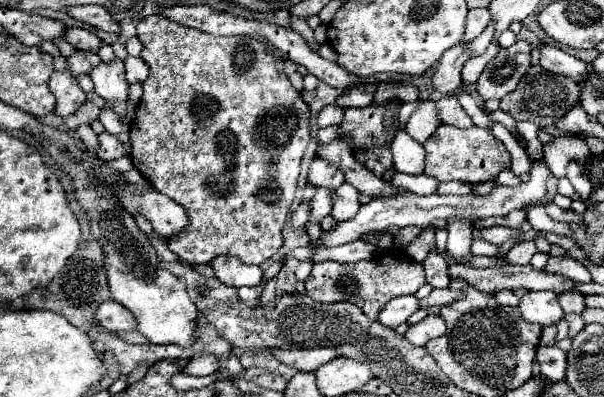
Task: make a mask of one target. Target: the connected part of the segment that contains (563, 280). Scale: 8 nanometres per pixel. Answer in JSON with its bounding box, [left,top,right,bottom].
[449,263,577,293]

